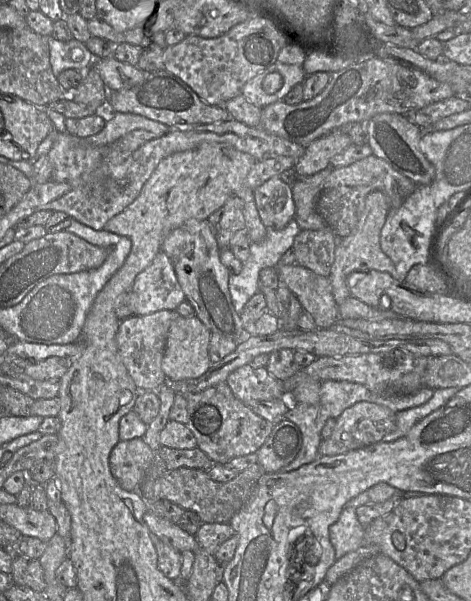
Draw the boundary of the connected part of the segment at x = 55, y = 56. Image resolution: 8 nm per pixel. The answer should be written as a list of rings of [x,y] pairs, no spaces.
[[[50,35],[48,43],[50,64],[56,77],[66,69],[86,71],[97,60],[97,57],[91,53],[85,43],[74,38],[70,41],[62,42]]]

